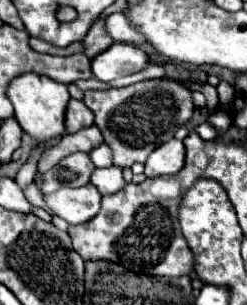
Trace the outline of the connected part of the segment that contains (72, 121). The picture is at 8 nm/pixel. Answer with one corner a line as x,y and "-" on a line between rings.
69,100
65,110
65,134
75,134
93,124
93,114
81,100

